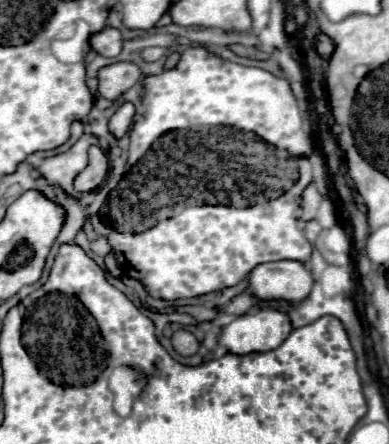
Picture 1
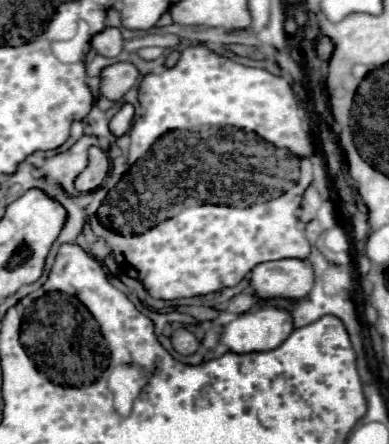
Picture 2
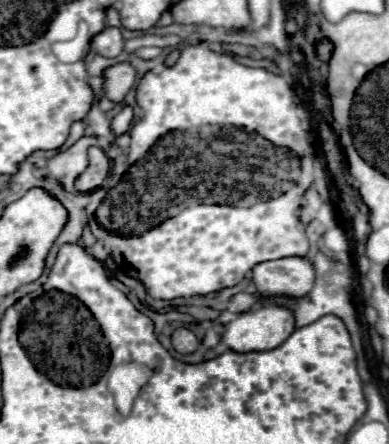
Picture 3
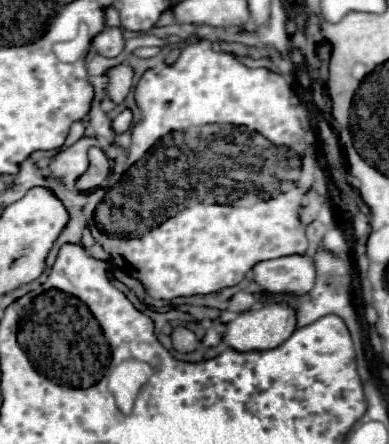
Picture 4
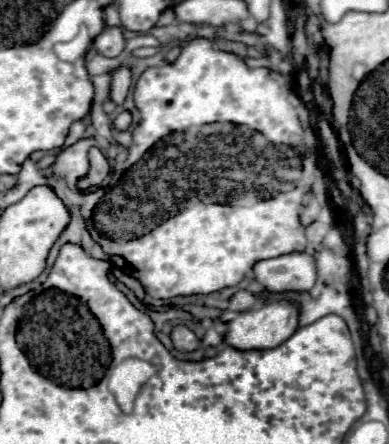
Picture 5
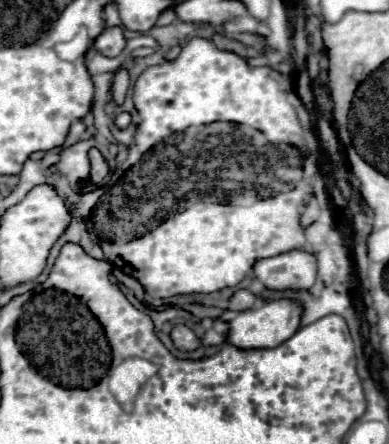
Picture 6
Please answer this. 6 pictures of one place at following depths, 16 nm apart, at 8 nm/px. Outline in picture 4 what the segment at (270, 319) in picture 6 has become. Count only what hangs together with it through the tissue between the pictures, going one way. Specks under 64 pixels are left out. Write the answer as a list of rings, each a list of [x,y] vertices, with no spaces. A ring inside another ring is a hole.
[[[270,304],[242,312],[226,324],[222,342],[238,352],[272,350],[296,330],[296,314],[286,304]]]

